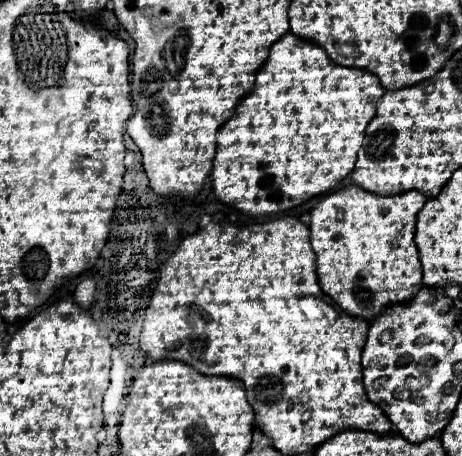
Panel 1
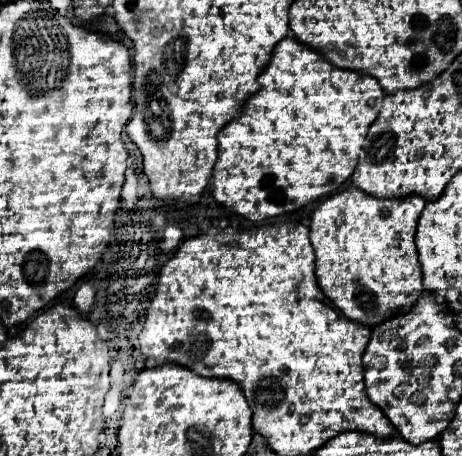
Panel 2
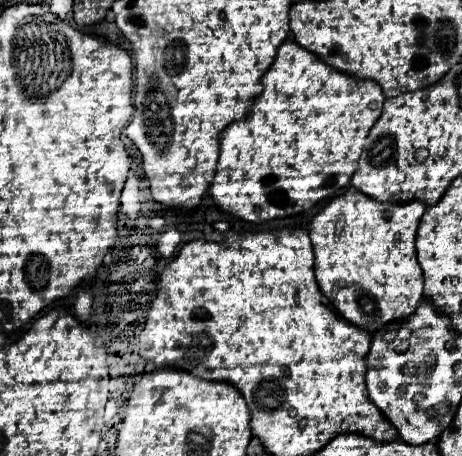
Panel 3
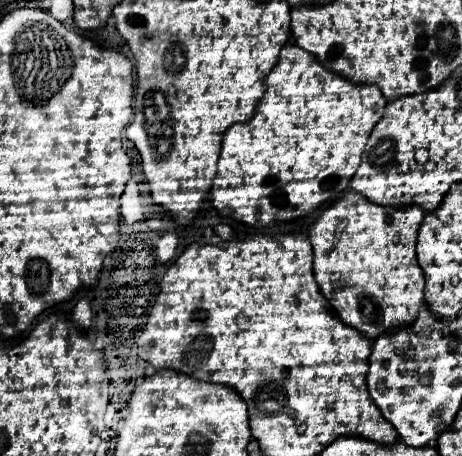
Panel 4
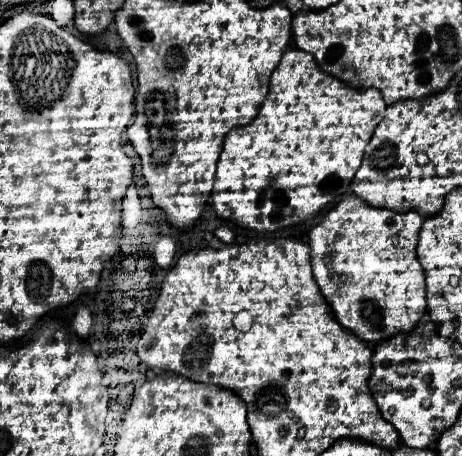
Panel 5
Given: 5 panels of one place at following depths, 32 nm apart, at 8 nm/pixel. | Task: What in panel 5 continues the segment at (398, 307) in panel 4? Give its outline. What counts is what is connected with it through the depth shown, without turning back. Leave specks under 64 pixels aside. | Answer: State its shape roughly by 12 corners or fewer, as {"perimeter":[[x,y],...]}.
{"perimeter":[[346,196],[310,230],[314,280],[370,348],[426,312],[418,212]]}

